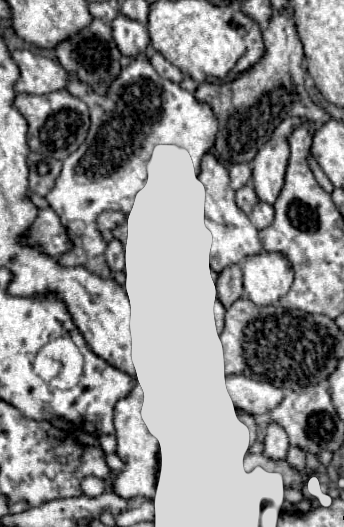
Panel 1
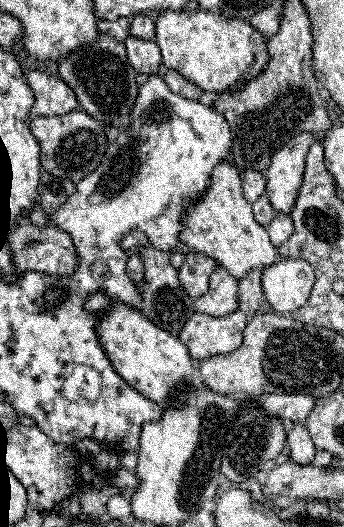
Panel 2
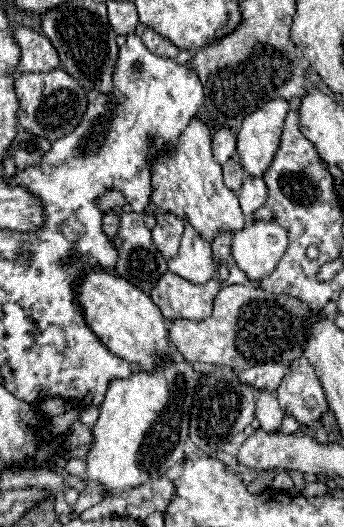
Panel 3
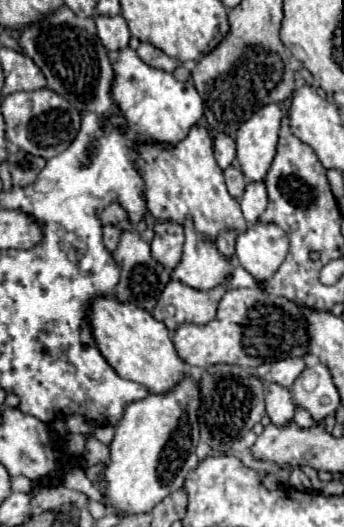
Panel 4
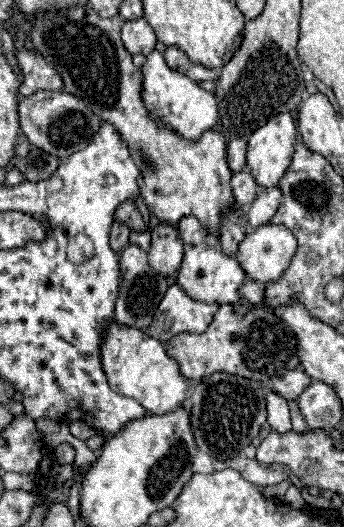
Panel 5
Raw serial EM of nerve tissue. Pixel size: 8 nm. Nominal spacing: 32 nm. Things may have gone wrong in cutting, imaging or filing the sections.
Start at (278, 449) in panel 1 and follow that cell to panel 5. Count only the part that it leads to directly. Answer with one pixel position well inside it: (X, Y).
(279, 418)

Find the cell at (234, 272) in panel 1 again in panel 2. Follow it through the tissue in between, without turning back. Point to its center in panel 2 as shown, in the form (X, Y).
(250, 296)

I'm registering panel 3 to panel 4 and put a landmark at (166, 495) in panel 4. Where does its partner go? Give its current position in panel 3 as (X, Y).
(144, 483)

